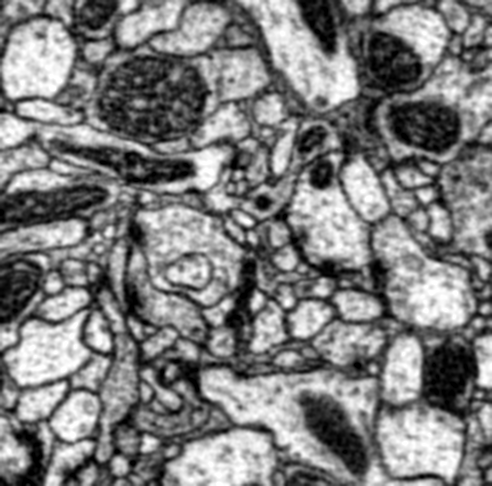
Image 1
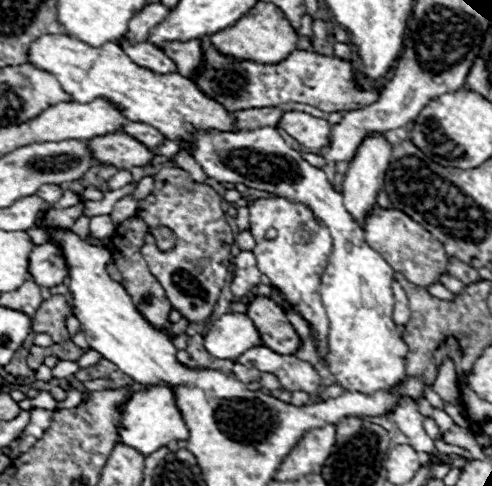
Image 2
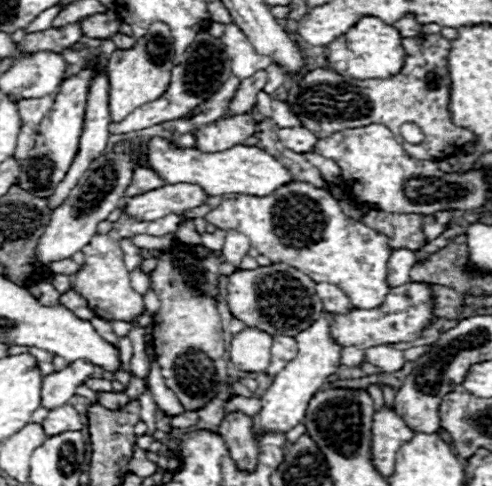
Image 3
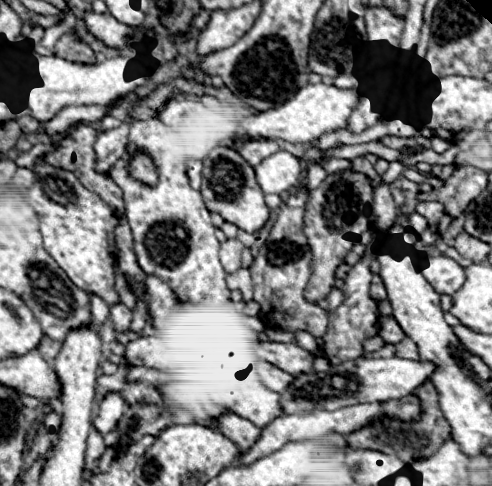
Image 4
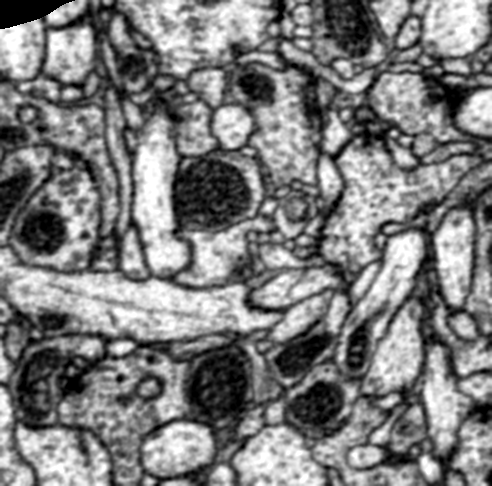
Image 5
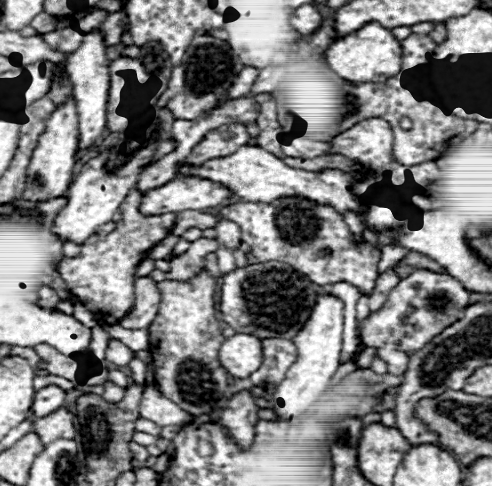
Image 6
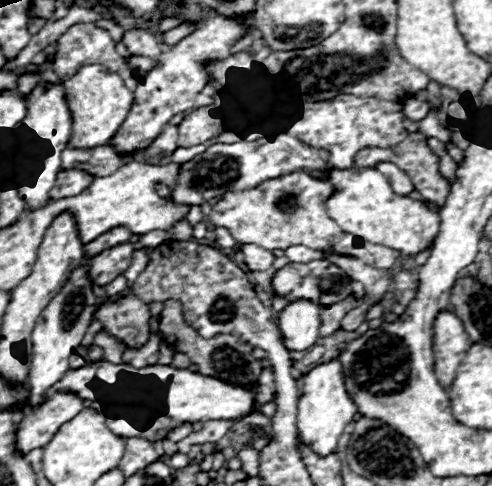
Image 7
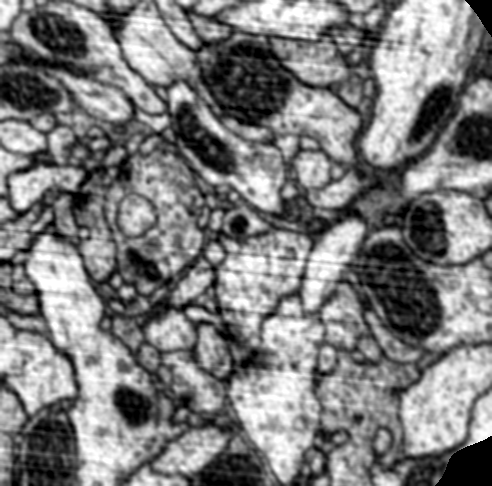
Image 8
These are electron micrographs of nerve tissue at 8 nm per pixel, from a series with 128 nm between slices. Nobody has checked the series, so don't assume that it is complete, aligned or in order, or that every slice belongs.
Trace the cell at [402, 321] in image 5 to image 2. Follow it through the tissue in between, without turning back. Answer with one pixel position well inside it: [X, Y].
[262, 36]

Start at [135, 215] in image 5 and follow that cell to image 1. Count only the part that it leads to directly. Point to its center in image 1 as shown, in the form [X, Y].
[222, 461]

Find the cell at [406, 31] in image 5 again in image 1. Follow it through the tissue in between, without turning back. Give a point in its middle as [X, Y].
[97, 335]

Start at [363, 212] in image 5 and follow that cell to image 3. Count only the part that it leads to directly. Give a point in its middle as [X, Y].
[104, 281]

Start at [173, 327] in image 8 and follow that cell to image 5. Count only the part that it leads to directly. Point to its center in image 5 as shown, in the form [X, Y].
[232, 124]

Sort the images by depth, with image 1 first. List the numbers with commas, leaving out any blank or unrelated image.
1, 8, 2, 7, 4, 3, 6, 5

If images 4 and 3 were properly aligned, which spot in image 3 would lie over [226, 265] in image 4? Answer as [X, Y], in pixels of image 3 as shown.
[239, 240]

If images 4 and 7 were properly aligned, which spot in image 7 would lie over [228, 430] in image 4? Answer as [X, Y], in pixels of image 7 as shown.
[94, 163]

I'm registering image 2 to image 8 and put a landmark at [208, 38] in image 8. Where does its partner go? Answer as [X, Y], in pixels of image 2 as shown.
[166, 50]

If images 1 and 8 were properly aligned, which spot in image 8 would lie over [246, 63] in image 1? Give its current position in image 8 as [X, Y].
[333, 121]

